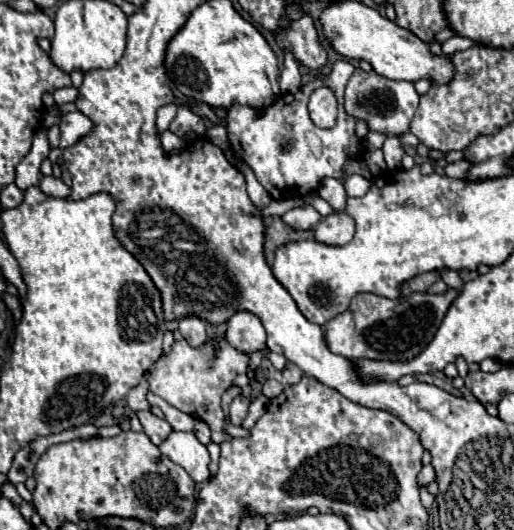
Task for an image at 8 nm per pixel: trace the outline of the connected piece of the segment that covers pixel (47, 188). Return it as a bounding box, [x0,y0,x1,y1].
[40,177,70,197]

